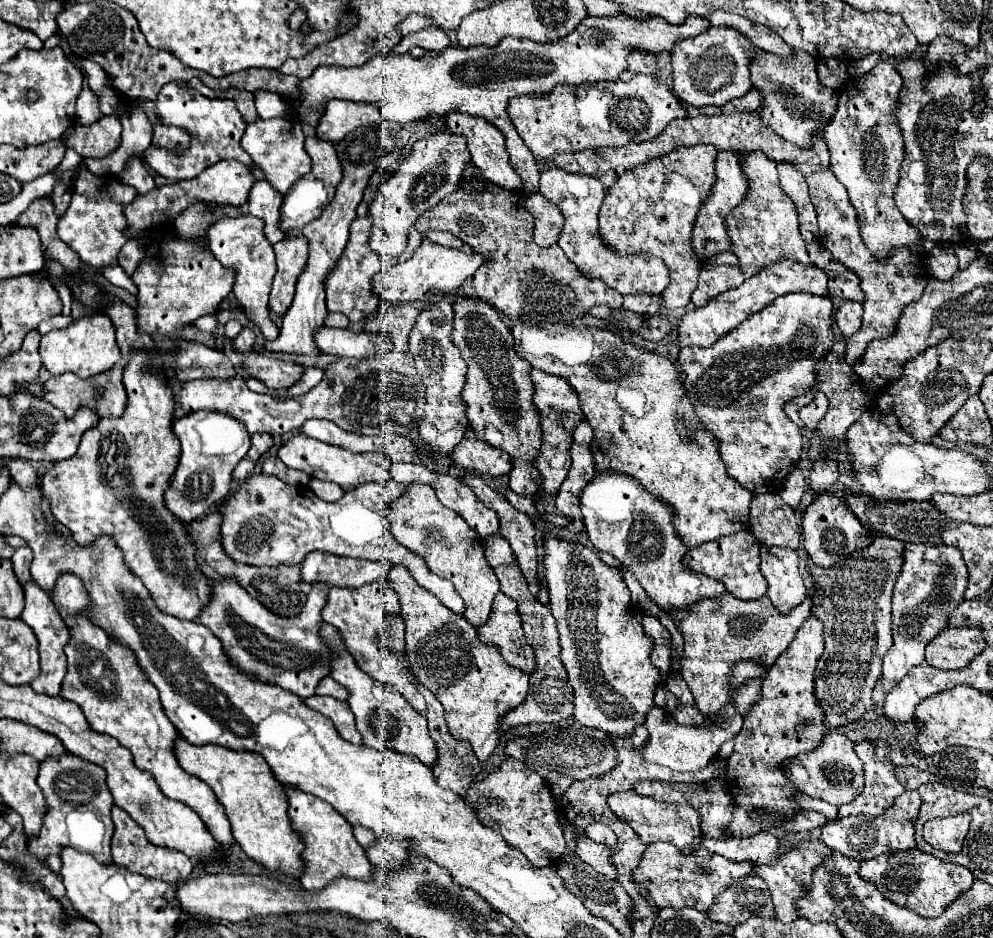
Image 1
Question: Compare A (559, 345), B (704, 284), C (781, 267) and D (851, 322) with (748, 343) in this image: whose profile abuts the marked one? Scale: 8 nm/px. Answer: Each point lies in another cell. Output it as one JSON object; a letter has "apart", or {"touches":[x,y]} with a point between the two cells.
{"A":{"touches":[716,440]},"B":"apart","C":{"touches":[754,314]},"D":{"touches":[832,319]}}

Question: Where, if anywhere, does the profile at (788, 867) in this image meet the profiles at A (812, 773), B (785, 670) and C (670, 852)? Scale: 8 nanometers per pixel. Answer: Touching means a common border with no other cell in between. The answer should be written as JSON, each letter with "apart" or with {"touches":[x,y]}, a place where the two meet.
{"A":"apart","B":{"touches":[745,837]},"C":{"touches":[730,859]}}

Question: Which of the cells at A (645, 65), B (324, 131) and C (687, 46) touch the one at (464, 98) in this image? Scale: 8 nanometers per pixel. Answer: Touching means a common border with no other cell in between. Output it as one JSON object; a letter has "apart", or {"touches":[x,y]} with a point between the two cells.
{"A":{"touches":[640,54]},"B":{"touches":[352,100]},"C":{"touches":[687,38]}}

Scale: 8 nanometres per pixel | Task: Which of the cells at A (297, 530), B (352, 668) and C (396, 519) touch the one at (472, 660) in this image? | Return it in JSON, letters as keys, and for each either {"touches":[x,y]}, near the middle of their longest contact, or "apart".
{"A":{"touches":[427,589]},"B":"apart","C":{"touches":[469,622]}}

